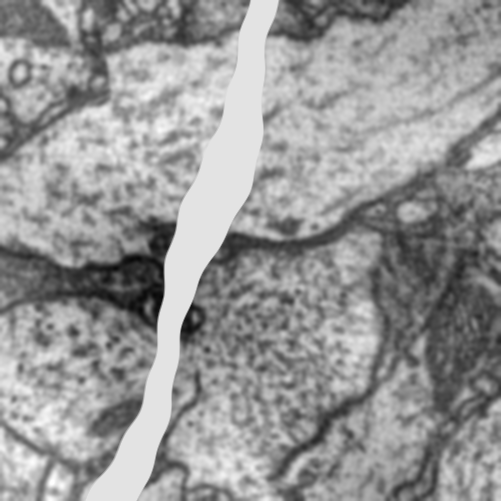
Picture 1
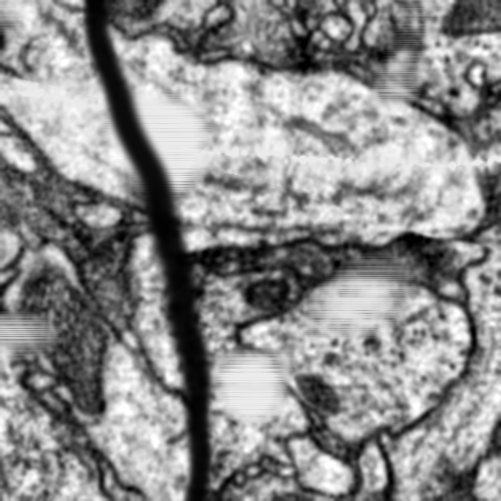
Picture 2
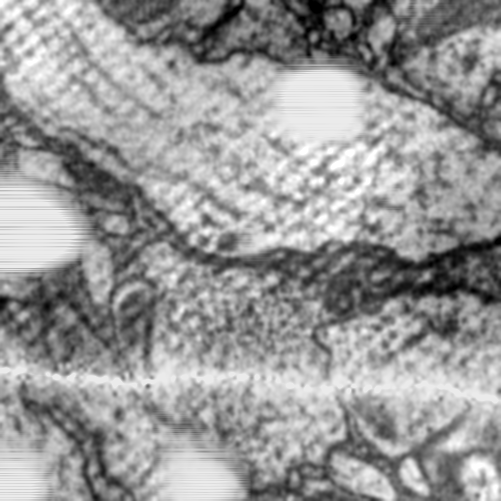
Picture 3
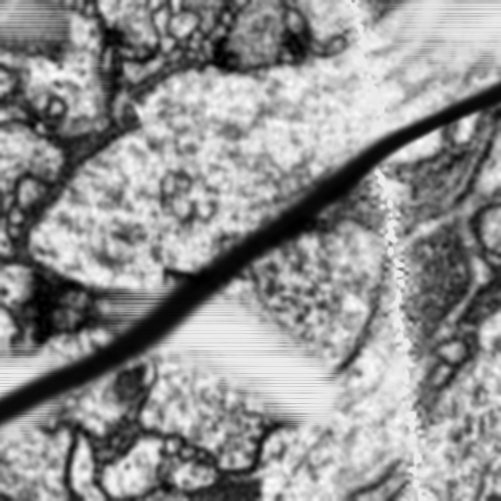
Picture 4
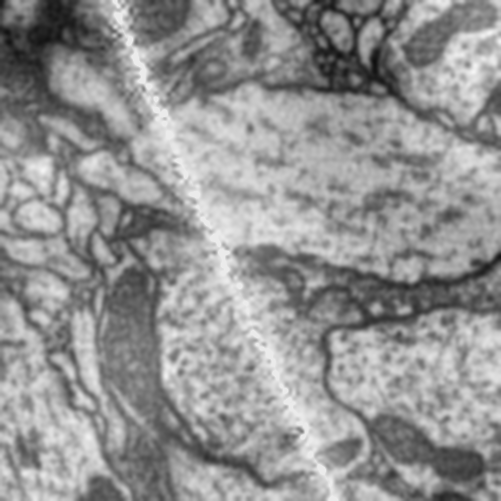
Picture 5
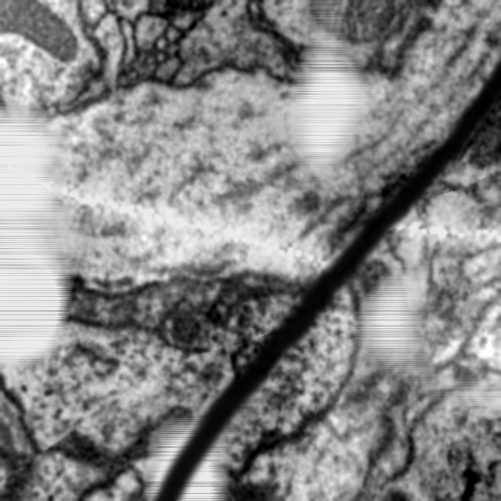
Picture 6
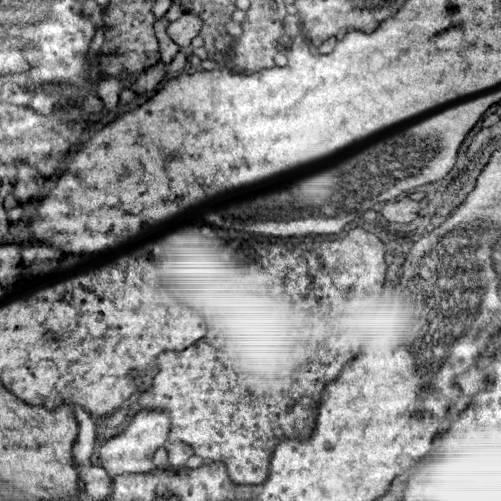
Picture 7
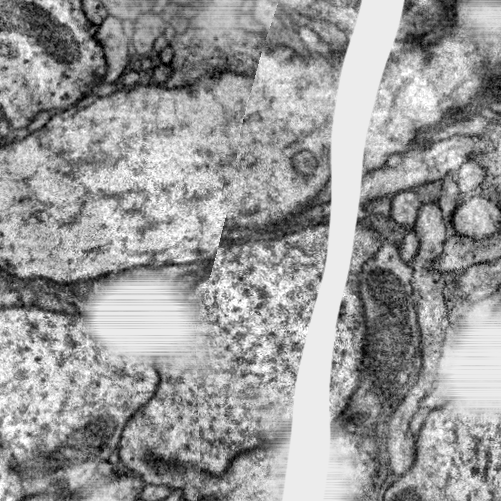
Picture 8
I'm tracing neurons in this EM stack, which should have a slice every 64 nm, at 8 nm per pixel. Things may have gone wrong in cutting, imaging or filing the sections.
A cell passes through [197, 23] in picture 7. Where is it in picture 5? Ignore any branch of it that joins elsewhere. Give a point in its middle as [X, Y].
[334, 25]

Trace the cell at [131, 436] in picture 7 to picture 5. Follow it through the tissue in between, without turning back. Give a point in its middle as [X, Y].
[370, 496]

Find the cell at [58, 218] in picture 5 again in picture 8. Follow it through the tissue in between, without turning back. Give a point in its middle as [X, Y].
[477, 219]

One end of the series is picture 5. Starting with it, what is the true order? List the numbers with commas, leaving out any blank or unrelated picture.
5, 8, 6, 3, 1, 2, 4, 7

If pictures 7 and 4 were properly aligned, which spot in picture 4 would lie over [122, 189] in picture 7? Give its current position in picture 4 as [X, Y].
[129, 210]

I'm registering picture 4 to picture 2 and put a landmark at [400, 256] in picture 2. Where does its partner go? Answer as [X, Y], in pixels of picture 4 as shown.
[75, 306]

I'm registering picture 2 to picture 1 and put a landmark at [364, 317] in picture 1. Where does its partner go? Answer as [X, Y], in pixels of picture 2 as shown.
[156, 320]

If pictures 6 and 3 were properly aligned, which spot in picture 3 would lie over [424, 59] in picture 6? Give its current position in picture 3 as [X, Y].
[75, 42]

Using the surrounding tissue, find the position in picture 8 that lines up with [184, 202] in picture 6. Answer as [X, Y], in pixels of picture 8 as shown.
[181, 195]

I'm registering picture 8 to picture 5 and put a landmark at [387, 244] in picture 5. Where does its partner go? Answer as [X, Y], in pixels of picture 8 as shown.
[92, 246]

